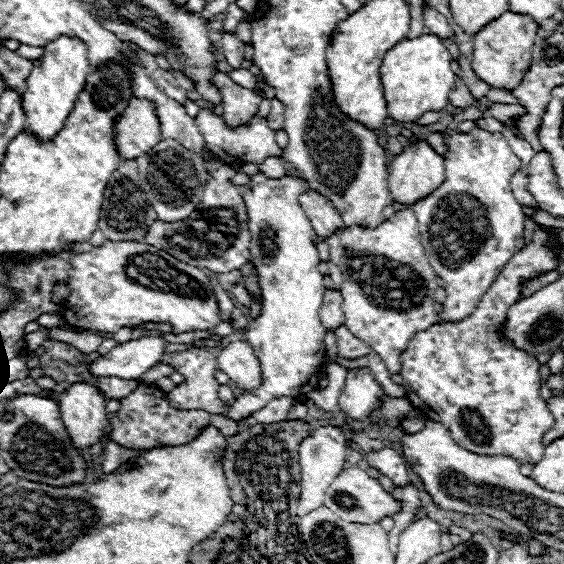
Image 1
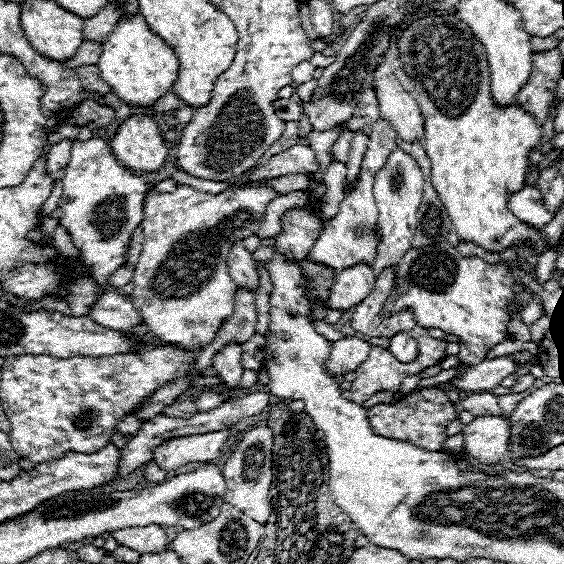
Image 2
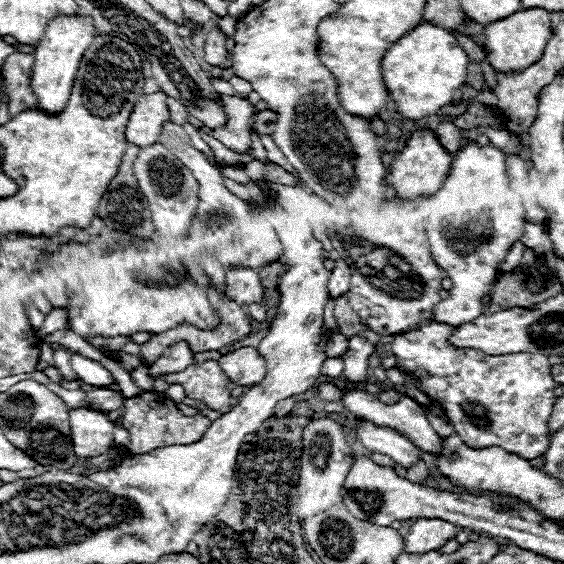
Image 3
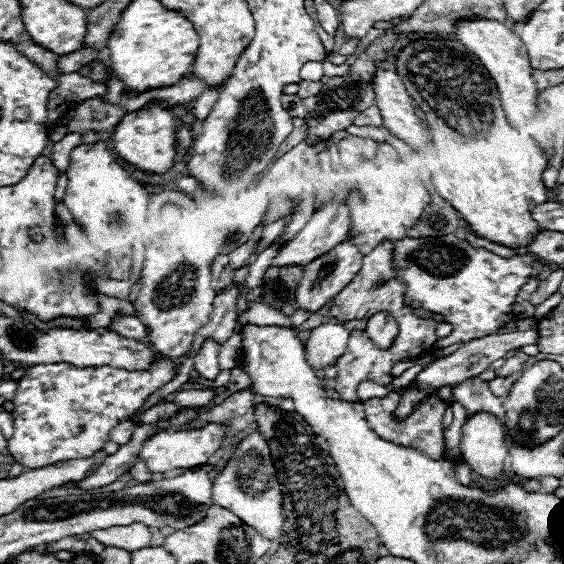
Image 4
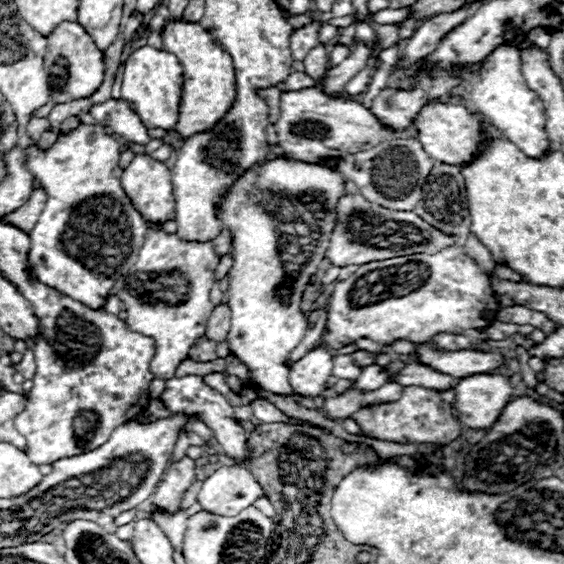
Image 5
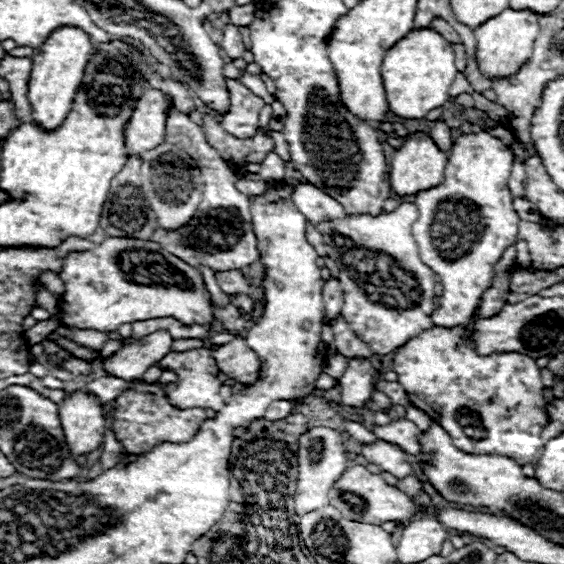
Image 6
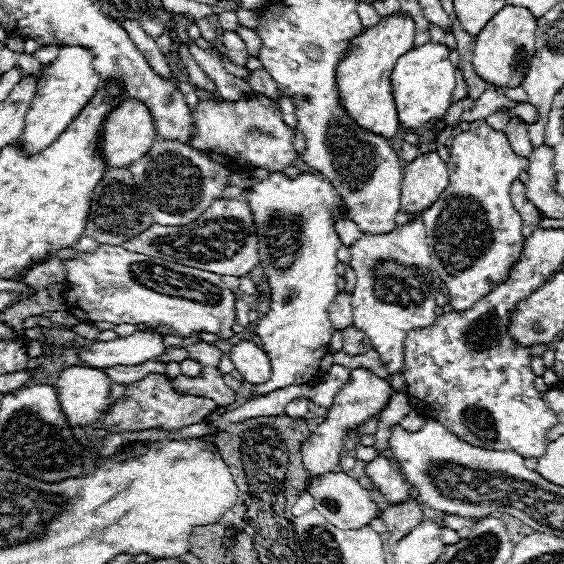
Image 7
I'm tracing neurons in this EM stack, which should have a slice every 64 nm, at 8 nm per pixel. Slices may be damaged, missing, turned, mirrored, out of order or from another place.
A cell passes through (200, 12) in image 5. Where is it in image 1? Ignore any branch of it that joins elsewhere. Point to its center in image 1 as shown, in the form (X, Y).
(352, 3)

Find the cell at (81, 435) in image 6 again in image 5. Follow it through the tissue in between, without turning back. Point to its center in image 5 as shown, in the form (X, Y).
(480, 398)

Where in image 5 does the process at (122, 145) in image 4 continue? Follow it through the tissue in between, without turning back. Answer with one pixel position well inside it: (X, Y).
(147, 184)

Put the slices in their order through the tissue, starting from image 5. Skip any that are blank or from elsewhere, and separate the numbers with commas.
5, 7, 1, 6, 3, 2, 4

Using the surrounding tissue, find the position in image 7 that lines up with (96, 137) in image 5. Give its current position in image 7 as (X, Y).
(473, 134)

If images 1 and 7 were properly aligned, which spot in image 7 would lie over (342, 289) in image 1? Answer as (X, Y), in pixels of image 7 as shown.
(353, 284)

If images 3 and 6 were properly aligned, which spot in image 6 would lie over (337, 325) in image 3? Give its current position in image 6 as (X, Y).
(333, 338)

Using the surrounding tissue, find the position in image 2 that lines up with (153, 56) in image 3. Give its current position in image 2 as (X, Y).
(393, 35)

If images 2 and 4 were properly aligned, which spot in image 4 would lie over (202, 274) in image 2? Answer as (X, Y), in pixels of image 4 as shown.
(188, 294)

